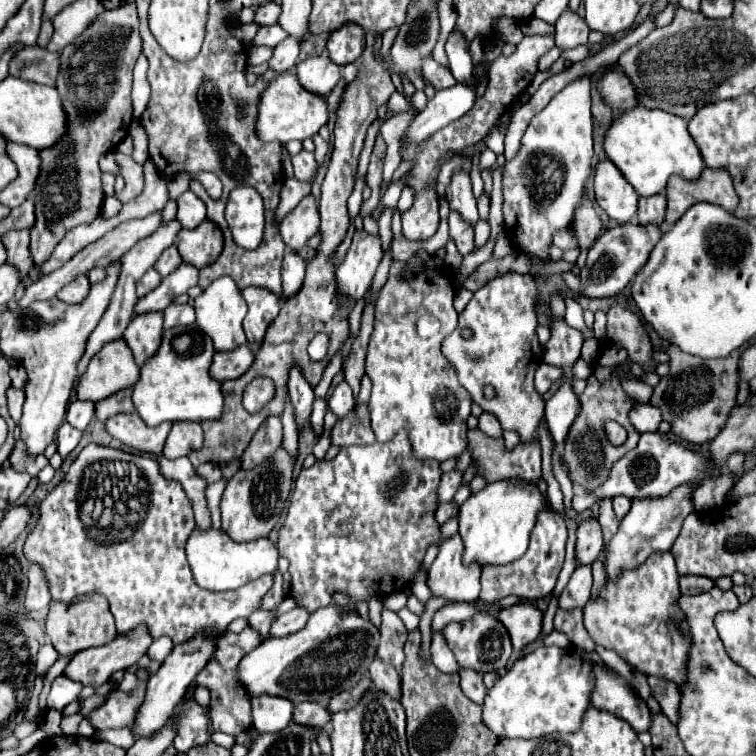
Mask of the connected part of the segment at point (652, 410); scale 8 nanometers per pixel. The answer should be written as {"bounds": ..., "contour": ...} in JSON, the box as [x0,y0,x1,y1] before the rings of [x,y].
{"bounds":[631,404,661,432],"contour":[[[635,404],[631,410],[631,424],[637,432],[655,432],[661,424],[661,412],[653,404]]]}

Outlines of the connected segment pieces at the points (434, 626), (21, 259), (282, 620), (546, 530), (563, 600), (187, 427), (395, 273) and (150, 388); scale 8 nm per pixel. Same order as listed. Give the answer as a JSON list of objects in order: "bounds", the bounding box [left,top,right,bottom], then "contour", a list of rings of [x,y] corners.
[{"bounds":[431,604,477,634],"contour":[[[447,604],[447,606],[439,608],[431,620],[431,634],[443,630],[445,624],[449,624],[449,622],[463,622],[463,620],[471,618],[475,610],[477,608],[473,604]]]},{"bounds":[1,230,33,278],"contour":[[[11,230],[1,242],[7,248],[7,262],[19,266],[21,278],[25,278],[33,268],[33,258],[29,252],[29,230]]]},{"bounds":[269,608,309,638],"contour":[[[293,608],[289,612],[285,612],[283,616],[279,616],[273,624],[271,624],[271,630],[269,634],[273,638],[283,638],[283,636],[289,636],[293,632],[299,632],[305,624],[307,624],[307,618],[309,614],[303,612],[301,608]]]},{"bounds":[479,510,567,602],"contour":[[[553,510],[541,512],[539,520],[533,528],[533,534],[531,534],[531,544],[519,560],[513,560],[511,564],[505,564],[505,566],[487,564],[483,568],[483,574],[481,574],[483,588],[481,588],[479,598],[485,602],[493,602],[493,600],[499,600],[499,598],[513,594],[513,596],[519,596],[523,600],[535,600],[535,598],[551,594],[555,588],[557,576],[561,572],[563,560],[565,560],[565,544],[567,544],[565,520]]]},{"bounds":[559,566,591,610],"contour":[[[577,566],[569,584],[565,586],[561,598],[559,598],[559,606],[565,610],[577,608],[577,606],[585,606],[589,602],[589,592],[591,592],[591,566]]]},{"bounds":[163,424,203,458],"contour":[[[173,424],[173,430],[167,438],[163,456],[167,458],[181,458],[193,450],[203,446],[203,430],[201,424]]]},{"bounds":[367,262,471,460],"contour":[[[393,262],[385,286],[377,292],[375,300],[375,330],[367,352],[367,376],[373,382],[369,414],[377,442],[391,440],[399,430],[405,430],[411,438],[413,452],[419,458],[447,460],[459,456],[467,448],[467,418],[471,416],[471,394],[459,384],[455,368],[441,352],[443,340],[457,328],[457,312],[453,308],[455,280],[449,266],[421,266],[407,280],[401,274],[407,270],[407,262]]]},{"bounds":[133,324,223,426],"contour":[[[197,324],[165,330],[159,352],[151,360],[147,360],[145,366],[141,366],[141,378],[133,388],[135,410],[145,420],[147,426],[157,426],[165,420],[171,420],[171,422],[181,422],[181,420],[205,422],[205,420],[219,420],[221,418],[221,414],[223,414],[221,382],[211,378],[211,374],[209,374],[213,354],[215,354],[215,348],[213,348],[211,338]]]}]

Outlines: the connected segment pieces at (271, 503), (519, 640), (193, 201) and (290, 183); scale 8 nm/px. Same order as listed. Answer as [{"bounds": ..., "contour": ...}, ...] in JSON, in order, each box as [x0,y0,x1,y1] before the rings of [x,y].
[{"bounds":[221,448,291,542],"contour":[[[283,448],[273,456],[271,462],[261,464],[251,472],[239,470],[227,484],[221,498],[221,522],[223,532],[227,532],[237,542],[251,542],[257,538],[265,538],[277,524],[283,506],[289,496],[291,486],[291,456],[283,452]]]},{"bounds":[497,602,543,652],"contour":[[[519,602],[515,606],[503,608],[497,618],[509,630],[515,652],[521,652],[529,642],[537,640],[543,628],[543,612],[531,602]]]},{"bounds":[177,192,205,228],"contour":[[[183,192],[177,198],[177,222],[183,228],[197,228],[205,220],[205,204],[191,192]]]},{"bounds":[277,178,311,222],"contour":[[[289,178],[283,184],[283,192],[281,192],[281,204],[279,204],[279,212],[277,212],[277,220],[281,222],[283,216],[287,212],[291,212],[291,208],[295,208],[295,204],[299,204],[299,200],[303,196],[307,196],[311,192],[311,182],[301,182],[297,178]]]}]

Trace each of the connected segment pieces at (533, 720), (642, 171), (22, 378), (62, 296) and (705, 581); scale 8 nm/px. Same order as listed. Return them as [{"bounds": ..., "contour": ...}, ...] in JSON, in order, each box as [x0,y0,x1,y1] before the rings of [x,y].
[{"bounds":[483,646,593,738],"contour":[[[543,646],[519,658],[493,688],[487,690],[483,702],[483,724],[499,738],[539,738],[551,732],[579,730],[583,712],[587,710],[593,690],[593,662],[575,646],[557,648]]]},{"bounds":[605,106,703,196],"contour":[[[635,106],[623,114],[607,130],[605,152],[639,196],[661,194],[667,186],[669,176],[673,174],[685,180],[697,180],[703,172],[703,158],[687,130],[687,122],[663,110],[647,110]]]},{"bounds":[8,364,27,388],"contour":[[[13,364],[8,372],[9,376],[11,376],[11,380],[13,380],[13,386],[15,388],[23,388],[25,386],[25,382],[27,382],[27,372],[25,372],[25,368],[23,366],[19,366],[19,364]]]},{"bounds":[57,276,91,304],"contour":[[[77,276],[75,280],[71,280],[67,286],[59,290],[57,298],[67,304],[79,304],[89,294],[89,288],[91,288],[89,280],[85,276]]]},{"bounds":[679,576,715,594],"contour":[[[681,576],[679,578],[679,590],[681,594],[701,594],[707,592],[715,586],[715,582],[711,582],[711,578],[705,576]]]}]

